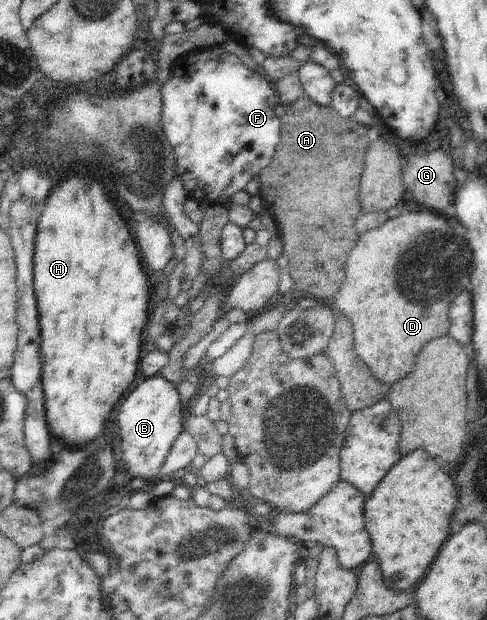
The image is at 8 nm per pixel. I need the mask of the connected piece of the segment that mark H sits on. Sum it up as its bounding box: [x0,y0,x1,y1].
[34,178,149,446]

